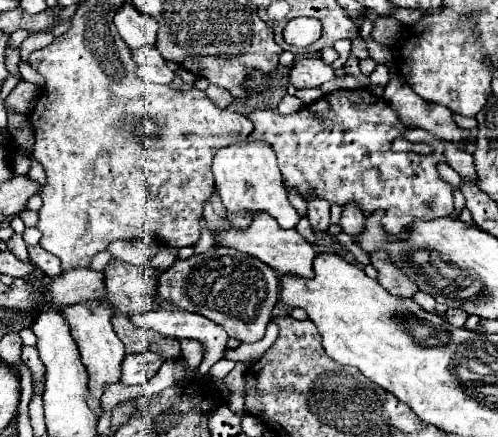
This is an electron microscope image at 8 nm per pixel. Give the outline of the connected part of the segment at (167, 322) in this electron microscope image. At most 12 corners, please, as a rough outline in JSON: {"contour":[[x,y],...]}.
{"contour":[[154,310],[126,316],[170,338],[196,338],[204,362],[194,380],[226,350],[228,334],[216,322],[186,310]]}

